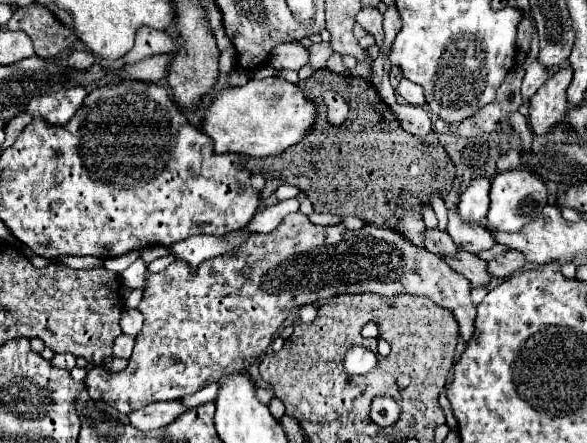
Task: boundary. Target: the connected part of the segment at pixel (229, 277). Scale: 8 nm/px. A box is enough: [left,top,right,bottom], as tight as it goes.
[84,212,476,414]

